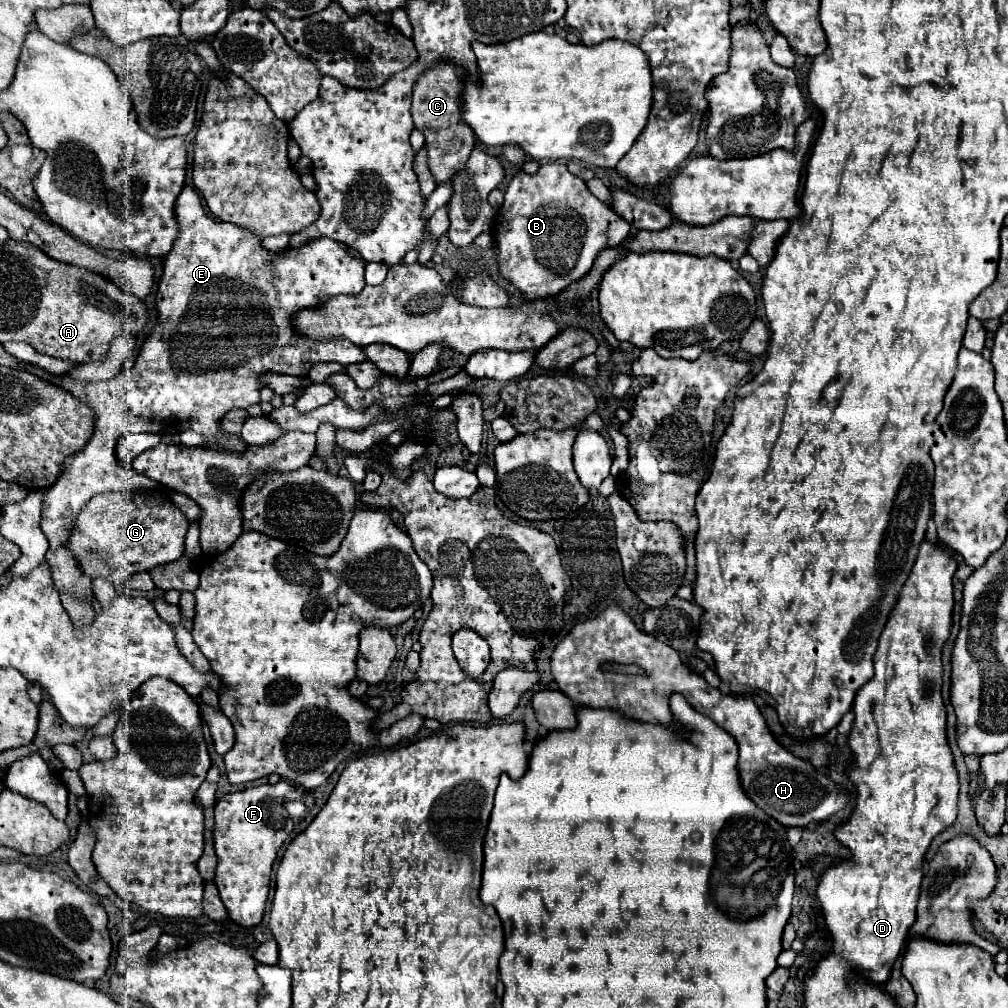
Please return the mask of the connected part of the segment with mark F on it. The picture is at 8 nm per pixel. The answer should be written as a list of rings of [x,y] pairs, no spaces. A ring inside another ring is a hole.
[[[280,780],[274,786],[256,786],[252,792],[246,790],[226,794],[214,806],[214,848],[218,856],[214,884],[218,886],[222,904],[234,924],[252,928],[262,922],[276,854],[286,842],[288,834],[306,818],[312,806],[314,798],[286,780]]]

